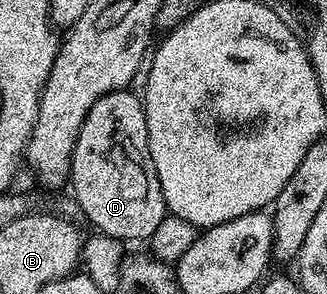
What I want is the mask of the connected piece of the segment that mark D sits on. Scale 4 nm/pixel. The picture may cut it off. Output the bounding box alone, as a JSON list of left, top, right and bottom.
[69,91,167,241]

